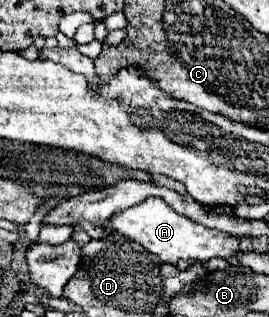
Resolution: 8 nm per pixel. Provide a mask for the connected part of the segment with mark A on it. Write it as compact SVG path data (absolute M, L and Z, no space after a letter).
M148 197L142 203L116 213L112 219L108 219L104 223L104 231L106 233L118 231L118 233L142 243L150 253L158 255L162 259L162 263L172 263L172 265L176 265L180 259L192 259L192 261L208 261L214 257L230 259L232 255L236 255L240 251L238 237L234 237L230 233L222 233L218 229L204 227L200 223L194 223L194 221L186 219L184 215L178 215L170 205L166 205L158 197Z

